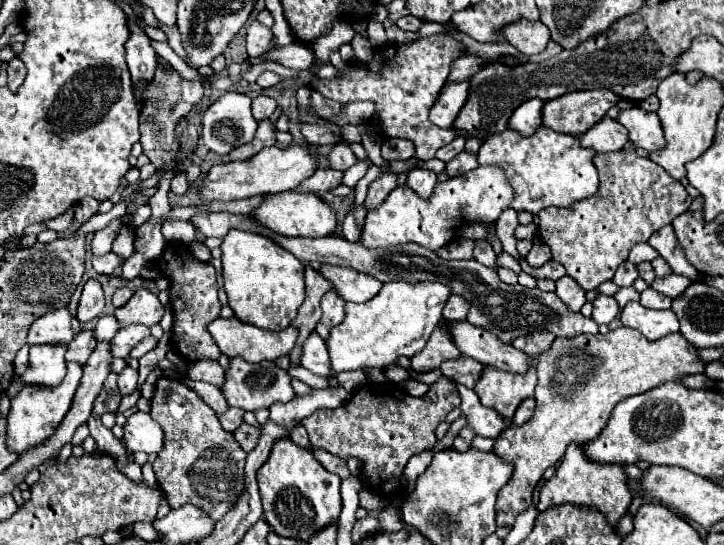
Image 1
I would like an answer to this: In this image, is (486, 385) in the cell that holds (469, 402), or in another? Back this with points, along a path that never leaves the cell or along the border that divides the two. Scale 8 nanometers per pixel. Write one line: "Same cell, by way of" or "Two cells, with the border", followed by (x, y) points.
Two cells, with the border (473, 389), (479, 397), (479, 402), (486, 408), (494, 408), (503, 416), (508, 425)

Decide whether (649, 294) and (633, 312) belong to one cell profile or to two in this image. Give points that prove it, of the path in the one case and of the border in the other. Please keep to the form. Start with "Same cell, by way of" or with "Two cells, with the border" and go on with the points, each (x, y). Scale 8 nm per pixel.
Two cells, with the border (639, 301), (645, 308), (651, 310), (671, 309)

